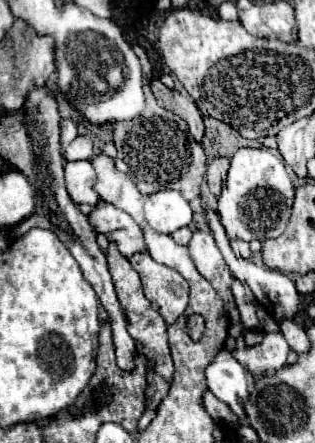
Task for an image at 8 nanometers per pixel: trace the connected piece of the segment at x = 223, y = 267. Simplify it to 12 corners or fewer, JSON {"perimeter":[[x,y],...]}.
{"perimeter":[[195,230],[187,248],[199,274],[231,310],[233,276],[211,232]]}

